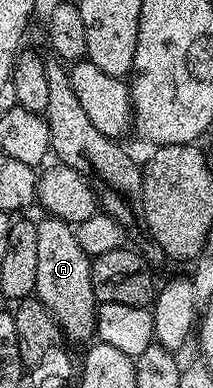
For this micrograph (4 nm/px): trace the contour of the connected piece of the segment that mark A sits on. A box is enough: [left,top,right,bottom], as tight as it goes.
[34,217,98,344]

